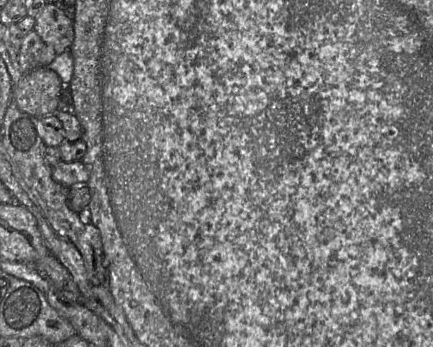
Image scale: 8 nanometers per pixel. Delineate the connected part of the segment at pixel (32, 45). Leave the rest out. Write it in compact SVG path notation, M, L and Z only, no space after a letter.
M32 31L24 36L17 56L24 75L34 69L48 66L57 54L35 31Z

